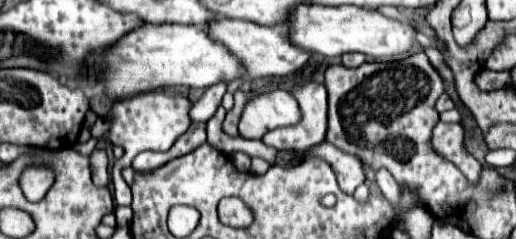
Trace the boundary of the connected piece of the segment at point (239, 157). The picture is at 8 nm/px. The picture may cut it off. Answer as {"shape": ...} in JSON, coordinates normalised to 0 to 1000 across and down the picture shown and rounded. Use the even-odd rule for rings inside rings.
{"shape":[[[452,636],[448,669],[459,695],[459,711],[467,711],[467,720],[483,720],[486,711],[486,661],[475,636]]]}

